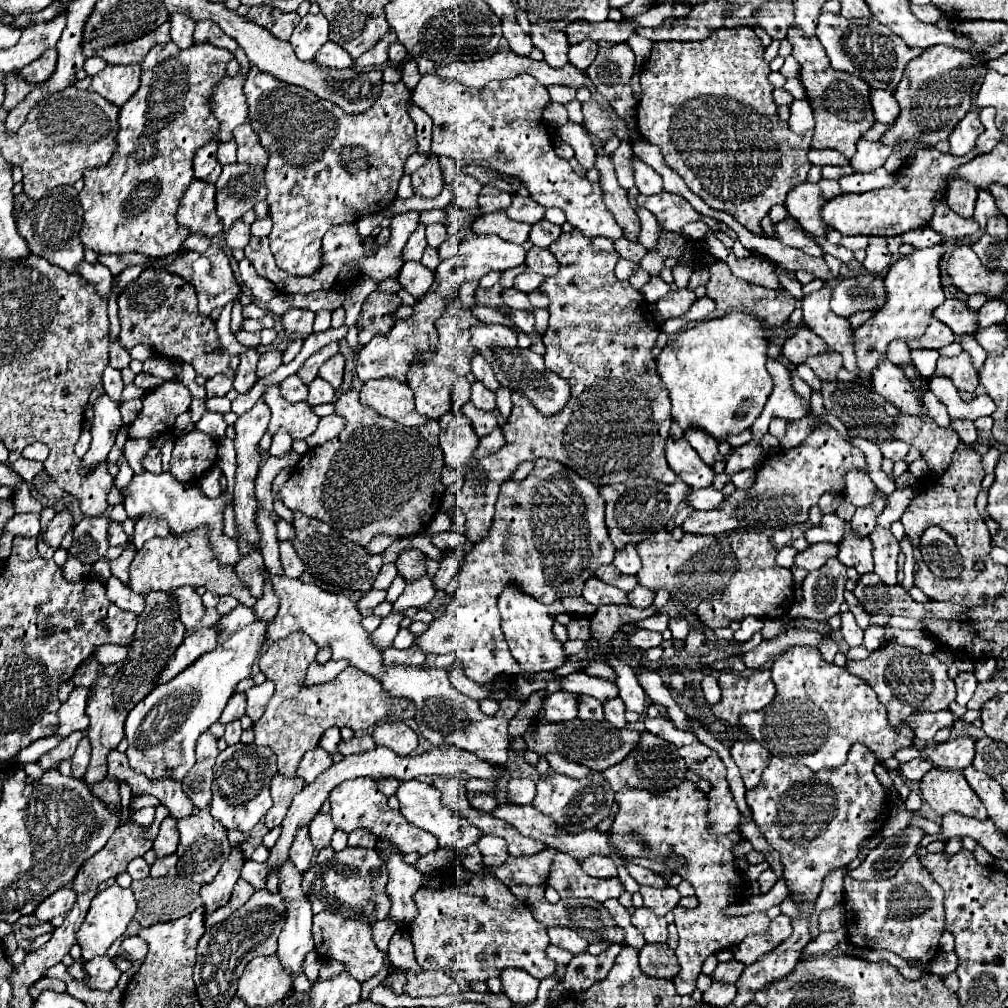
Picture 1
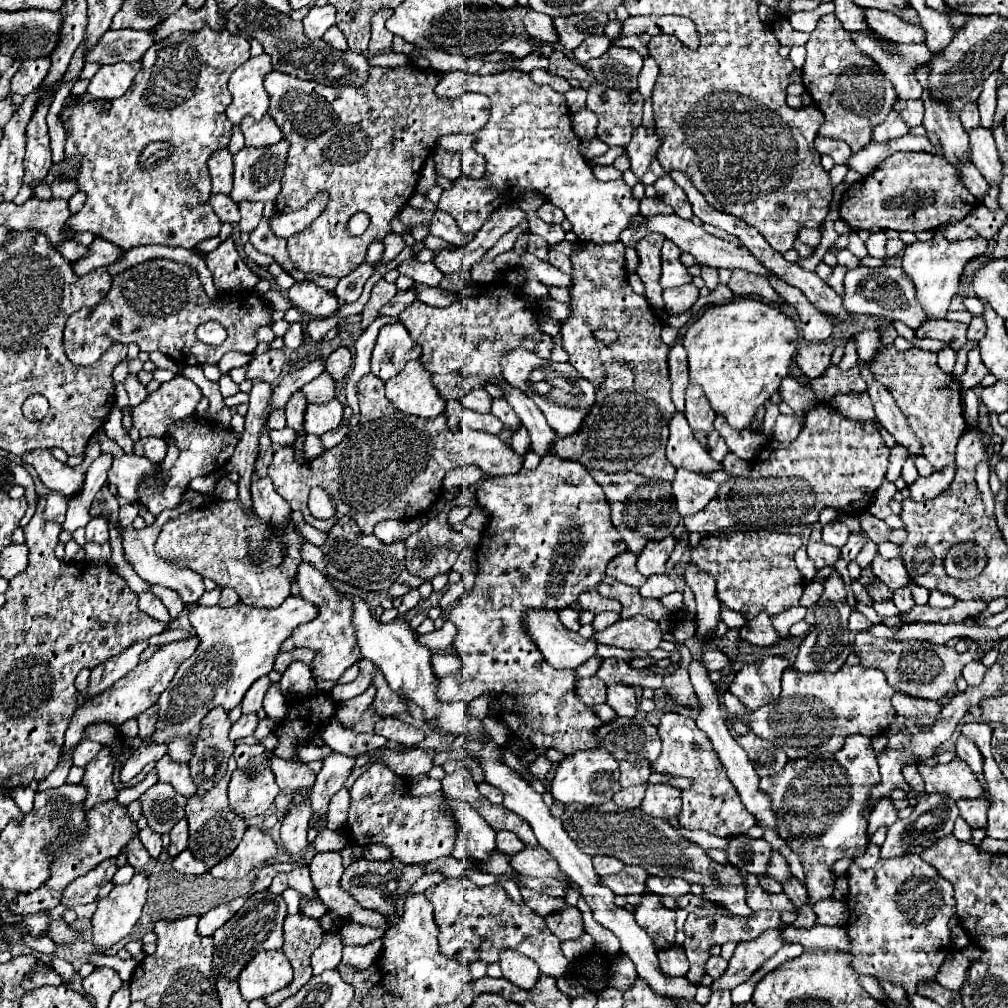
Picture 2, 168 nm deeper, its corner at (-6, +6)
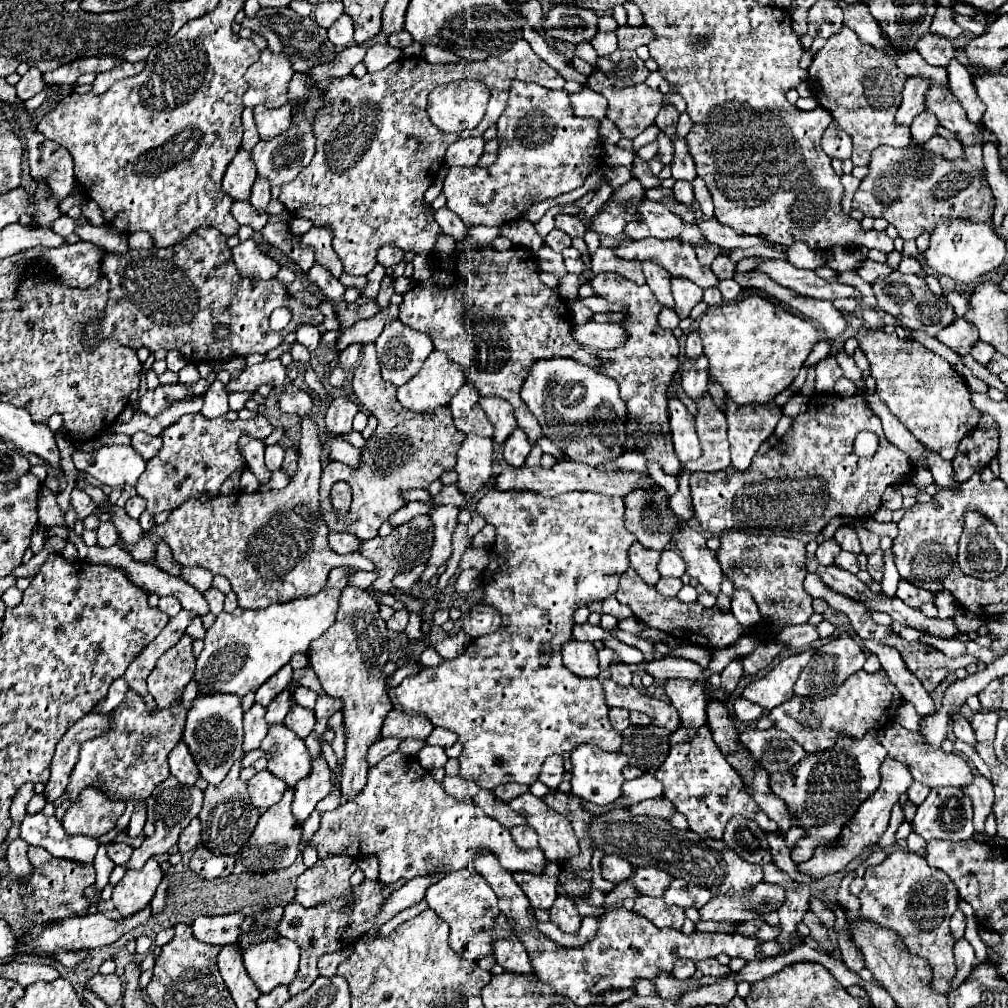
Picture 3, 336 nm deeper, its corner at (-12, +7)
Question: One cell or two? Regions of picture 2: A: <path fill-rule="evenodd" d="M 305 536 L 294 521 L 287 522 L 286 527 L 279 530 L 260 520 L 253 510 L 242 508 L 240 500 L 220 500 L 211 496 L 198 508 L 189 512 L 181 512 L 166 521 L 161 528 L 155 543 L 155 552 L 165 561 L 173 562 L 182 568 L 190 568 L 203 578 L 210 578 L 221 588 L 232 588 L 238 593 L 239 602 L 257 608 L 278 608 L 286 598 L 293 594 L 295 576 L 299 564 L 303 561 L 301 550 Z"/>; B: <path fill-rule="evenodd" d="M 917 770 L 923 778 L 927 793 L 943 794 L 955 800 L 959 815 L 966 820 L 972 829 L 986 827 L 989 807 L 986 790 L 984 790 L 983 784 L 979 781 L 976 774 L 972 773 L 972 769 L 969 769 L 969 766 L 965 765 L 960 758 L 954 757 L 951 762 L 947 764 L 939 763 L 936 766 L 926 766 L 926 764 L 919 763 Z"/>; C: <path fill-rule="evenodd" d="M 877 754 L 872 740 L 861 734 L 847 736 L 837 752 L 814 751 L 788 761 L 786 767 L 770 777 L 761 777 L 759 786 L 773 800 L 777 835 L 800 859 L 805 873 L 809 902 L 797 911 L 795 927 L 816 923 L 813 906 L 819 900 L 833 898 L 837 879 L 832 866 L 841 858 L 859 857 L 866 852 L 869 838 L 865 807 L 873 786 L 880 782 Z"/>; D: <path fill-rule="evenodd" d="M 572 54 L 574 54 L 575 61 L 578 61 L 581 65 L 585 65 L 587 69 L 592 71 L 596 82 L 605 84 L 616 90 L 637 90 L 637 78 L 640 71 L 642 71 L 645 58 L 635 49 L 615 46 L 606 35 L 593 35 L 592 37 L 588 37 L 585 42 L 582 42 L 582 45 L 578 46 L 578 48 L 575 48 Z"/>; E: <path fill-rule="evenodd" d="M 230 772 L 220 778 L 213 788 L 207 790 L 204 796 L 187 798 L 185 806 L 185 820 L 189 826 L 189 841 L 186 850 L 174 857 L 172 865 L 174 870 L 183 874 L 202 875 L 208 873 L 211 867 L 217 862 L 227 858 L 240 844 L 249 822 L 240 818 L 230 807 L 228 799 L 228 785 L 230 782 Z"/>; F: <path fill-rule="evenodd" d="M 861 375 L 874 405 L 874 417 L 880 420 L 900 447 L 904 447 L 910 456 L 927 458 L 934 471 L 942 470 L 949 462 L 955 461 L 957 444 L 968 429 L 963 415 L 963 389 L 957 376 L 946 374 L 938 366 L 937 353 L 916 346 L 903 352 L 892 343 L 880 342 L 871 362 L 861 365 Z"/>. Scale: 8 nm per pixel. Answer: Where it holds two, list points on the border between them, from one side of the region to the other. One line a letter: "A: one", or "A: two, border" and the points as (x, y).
A: one
B: two, border (986, 796), (961, 797), (955, 800)
C: one
D: two, border (611, 43), (603, 53), (598, 57), (592, 58), (586, 65)
E: two, border (187, 849), (197, 859), (202, 860), (210, 867)
F: two, border (867, 363), (870, 376), (887, 390), (905, 416), (907, 424), (920, 441), (923, 456)

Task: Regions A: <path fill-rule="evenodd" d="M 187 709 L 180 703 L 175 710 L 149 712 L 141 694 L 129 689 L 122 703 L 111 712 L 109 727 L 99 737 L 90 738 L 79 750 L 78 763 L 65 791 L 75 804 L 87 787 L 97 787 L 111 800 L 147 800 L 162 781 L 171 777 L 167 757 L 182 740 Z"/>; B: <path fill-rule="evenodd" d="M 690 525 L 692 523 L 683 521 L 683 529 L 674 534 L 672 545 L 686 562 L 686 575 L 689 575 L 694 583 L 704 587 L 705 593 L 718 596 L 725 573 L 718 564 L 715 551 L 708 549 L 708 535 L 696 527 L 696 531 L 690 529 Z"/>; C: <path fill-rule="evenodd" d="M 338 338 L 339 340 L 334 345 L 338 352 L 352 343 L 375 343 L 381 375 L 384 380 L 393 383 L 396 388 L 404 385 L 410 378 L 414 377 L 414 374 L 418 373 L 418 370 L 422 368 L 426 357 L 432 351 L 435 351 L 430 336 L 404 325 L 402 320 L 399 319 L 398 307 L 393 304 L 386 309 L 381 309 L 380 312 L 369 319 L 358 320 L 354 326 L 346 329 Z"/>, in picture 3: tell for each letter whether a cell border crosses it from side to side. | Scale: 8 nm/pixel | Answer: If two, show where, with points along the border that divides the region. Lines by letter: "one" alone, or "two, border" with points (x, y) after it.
A: one
B: one
C: two, border (398, 318), (390, 320), (383, 327), (375, 342)

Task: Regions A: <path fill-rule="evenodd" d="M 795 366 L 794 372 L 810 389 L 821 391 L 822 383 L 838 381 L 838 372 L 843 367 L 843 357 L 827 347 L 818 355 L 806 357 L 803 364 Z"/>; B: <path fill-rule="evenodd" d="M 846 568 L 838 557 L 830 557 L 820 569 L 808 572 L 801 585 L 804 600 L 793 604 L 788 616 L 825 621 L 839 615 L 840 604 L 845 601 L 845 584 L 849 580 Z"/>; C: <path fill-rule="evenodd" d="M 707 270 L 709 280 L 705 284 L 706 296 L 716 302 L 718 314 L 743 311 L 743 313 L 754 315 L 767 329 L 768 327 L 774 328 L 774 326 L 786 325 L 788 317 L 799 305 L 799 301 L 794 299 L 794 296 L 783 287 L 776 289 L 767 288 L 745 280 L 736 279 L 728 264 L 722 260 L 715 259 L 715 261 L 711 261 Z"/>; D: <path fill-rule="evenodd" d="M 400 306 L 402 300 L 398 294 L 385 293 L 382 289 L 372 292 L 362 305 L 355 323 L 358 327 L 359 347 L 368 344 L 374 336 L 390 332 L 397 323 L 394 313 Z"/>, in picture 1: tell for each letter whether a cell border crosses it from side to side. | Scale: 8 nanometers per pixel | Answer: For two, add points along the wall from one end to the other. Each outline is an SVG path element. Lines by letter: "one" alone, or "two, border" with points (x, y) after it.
A: two, border (803, 363), (813, 372), (823, 382)
B: one
C: one
D: one

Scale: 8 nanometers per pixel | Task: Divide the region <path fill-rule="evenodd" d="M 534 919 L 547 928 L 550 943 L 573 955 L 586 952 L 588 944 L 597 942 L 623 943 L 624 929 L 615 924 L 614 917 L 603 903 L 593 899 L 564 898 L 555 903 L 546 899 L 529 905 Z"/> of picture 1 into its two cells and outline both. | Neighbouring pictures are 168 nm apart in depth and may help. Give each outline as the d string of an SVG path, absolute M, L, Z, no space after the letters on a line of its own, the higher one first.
M564 898L555 903L550 903L546 899L539 900L529 905L534 919L542 923L546 928L553 926L564 926L574 929L581 938L587 940L588 944L597 942L623 943L624 929L615 924L614 917L610 914L603 903L593 899Z
M553 926L547 928L547 933L550 943L558 946L558 948L567 950L567 952L571 952L573 955L582 954L588 948L587 940L581 938L574 929L564 926Z

